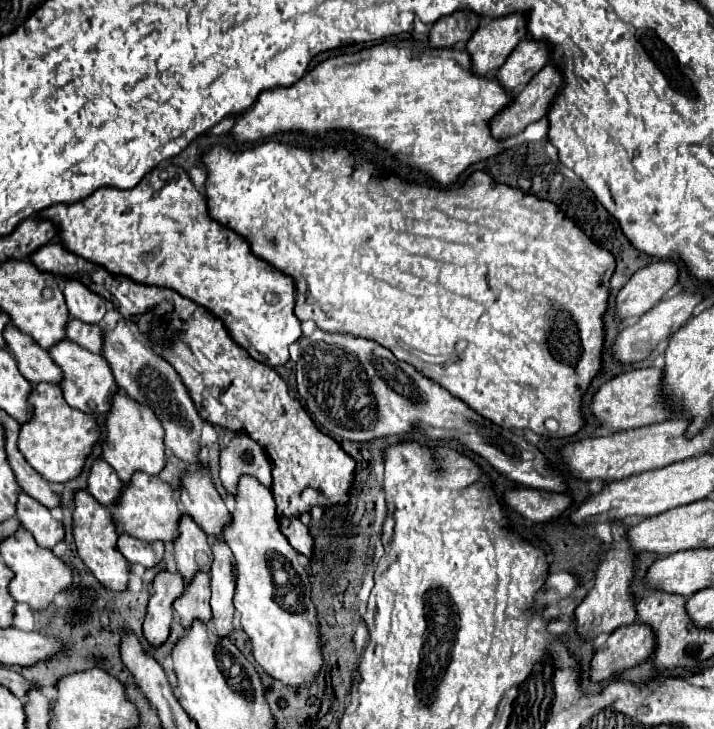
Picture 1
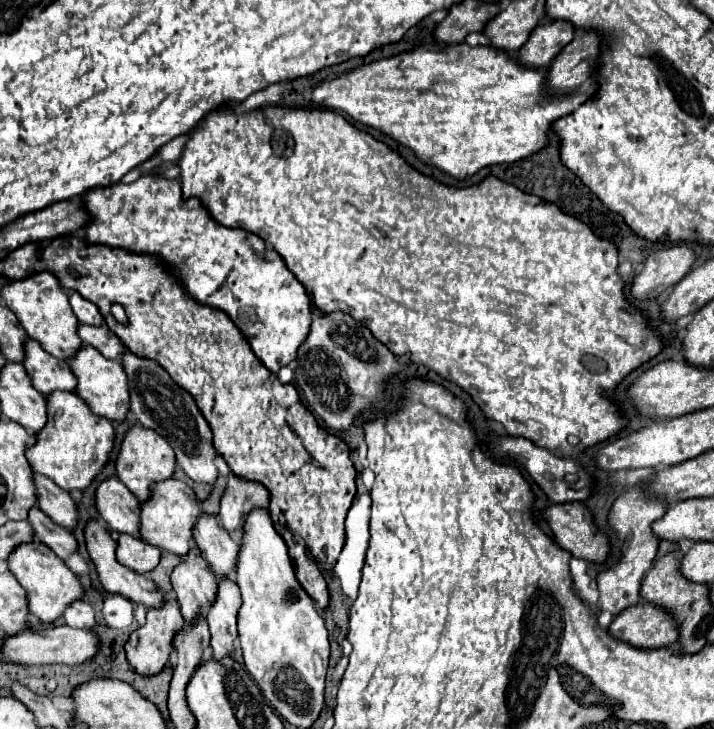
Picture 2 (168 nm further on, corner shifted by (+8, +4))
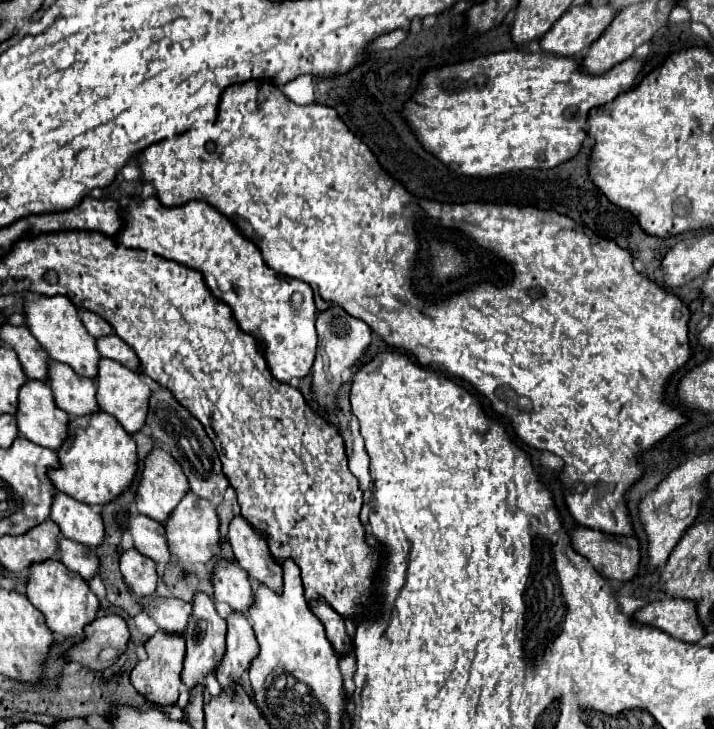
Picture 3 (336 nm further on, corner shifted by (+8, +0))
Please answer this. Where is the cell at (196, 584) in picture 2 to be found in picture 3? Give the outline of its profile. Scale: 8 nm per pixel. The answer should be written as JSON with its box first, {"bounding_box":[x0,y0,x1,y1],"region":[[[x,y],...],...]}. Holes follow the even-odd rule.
{"bounding_box":[182,593,226,691],"region":[[[196,593],[194,597],[194,613],[192,621],[188,623],[186,629],[186,657],[184,657],[184,669],[182,669],[182,683],[186,685],[188,691],[192,691],[196,685],[206,687],[206,675],[214,673],[220,665],[220,659],[224,657],[224,637],[226,637],[226,623],[224,619],[216,613],[216,607],[212,599],[204,593]]]}

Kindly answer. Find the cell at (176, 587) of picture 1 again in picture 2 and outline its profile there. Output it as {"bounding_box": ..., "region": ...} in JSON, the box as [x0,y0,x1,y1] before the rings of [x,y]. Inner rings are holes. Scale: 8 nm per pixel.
{"bounding_box":[126,599,184,675],"region":[[[164,599],[160,607],[150,607],[146,615],[146,623],[140,625],[136,631],[132,631],[128,643],[126,643],[126,655],[128,663],[140,673],[140,675],[156,675],[162,671],[162,667],[168,663],[170,649],[172,649],[172,633],[184,625],[184,617],[180,613],[180,607],[174,599]]]}

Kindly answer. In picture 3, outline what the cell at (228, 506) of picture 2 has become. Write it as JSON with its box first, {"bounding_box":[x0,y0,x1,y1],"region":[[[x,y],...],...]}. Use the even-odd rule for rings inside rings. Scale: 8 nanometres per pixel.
{"bounding_box":[228,515,282,593],"region":[[[242,515],[234,517],[230,523],[228,541],[234,549],[234,557],[238,565],[258,581],[260,585],[266,585],[274,593],[282,593],[282,567],[272,559],[268,553],[266,537],[256,533],[248,521],[244,521]]]}

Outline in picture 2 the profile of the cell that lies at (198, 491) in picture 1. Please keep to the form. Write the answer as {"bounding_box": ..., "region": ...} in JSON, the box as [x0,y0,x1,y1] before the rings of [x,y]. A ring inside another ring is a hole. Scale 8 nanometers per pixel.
{"bounding_box":[194,513,238,577],"region":[[[202,513],[194,527],[194,541],[200,547],[204,559],[216,573],[216,577],[232,577],[236,575],[236,549],[238,543],[230,537],[230,533],[220,525],[216,515]]]}

